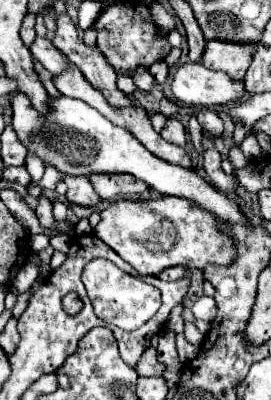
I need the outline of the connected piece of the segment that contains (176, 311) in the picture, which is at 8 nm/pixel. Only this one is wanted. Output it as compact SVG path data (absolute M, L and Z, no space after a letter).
M176 305L172 309L172 313L170 313L168 323L166 323L166 327L172 329L172 331L176 331L176 333L182 333L184 331L184 319L180 317L182 315L182 309L184 309L184 305Z

